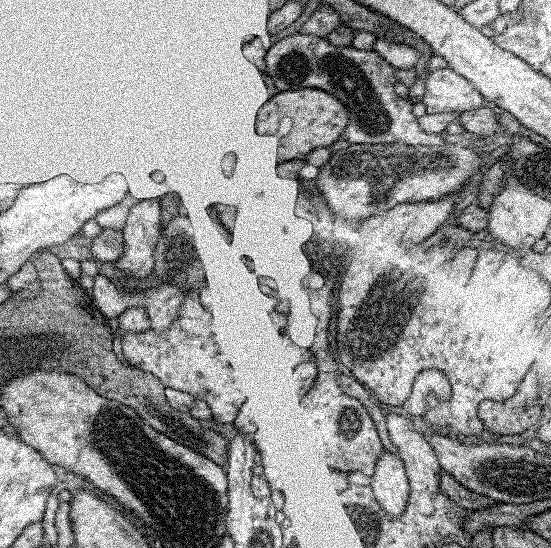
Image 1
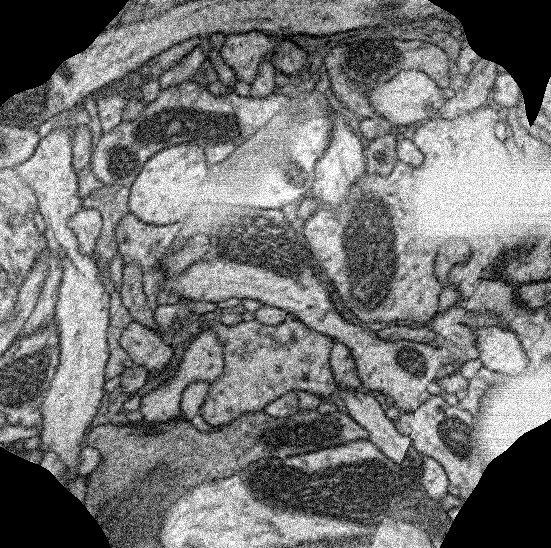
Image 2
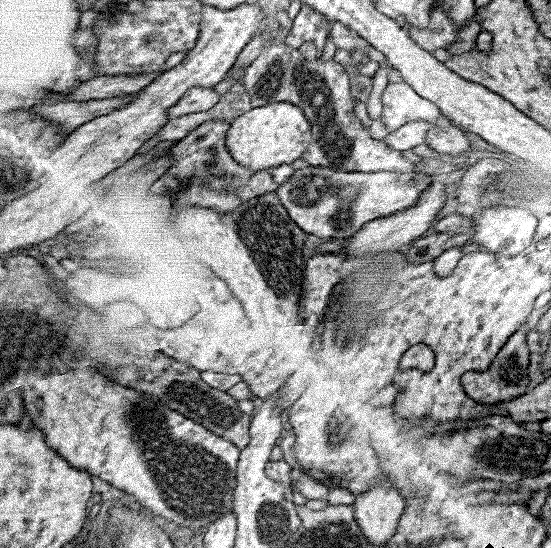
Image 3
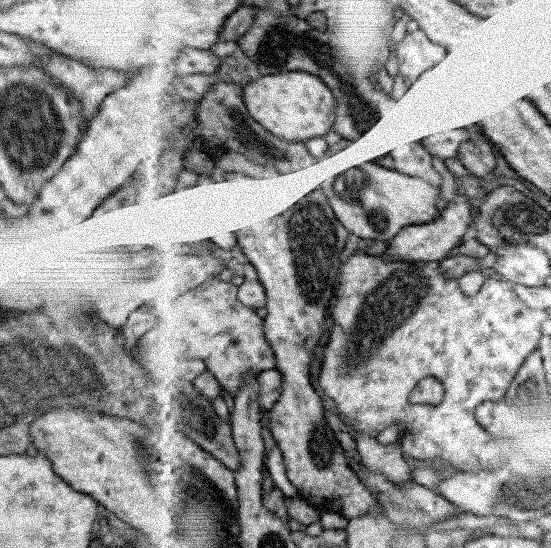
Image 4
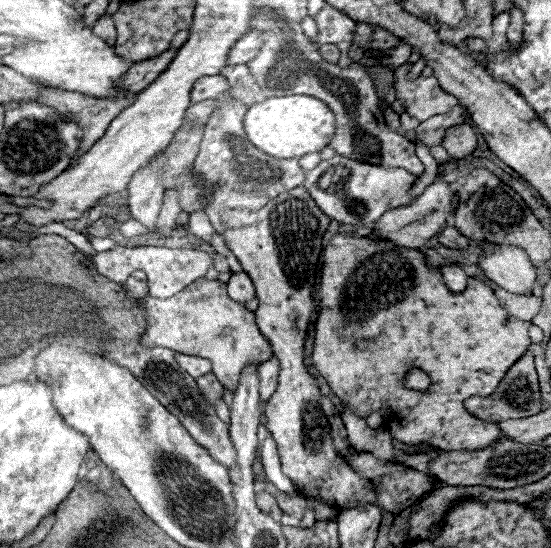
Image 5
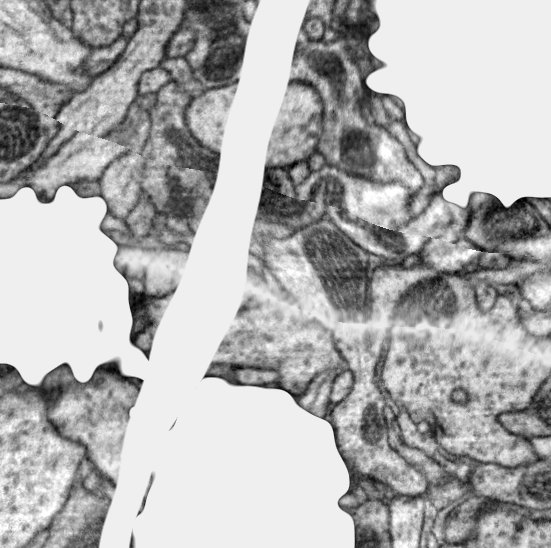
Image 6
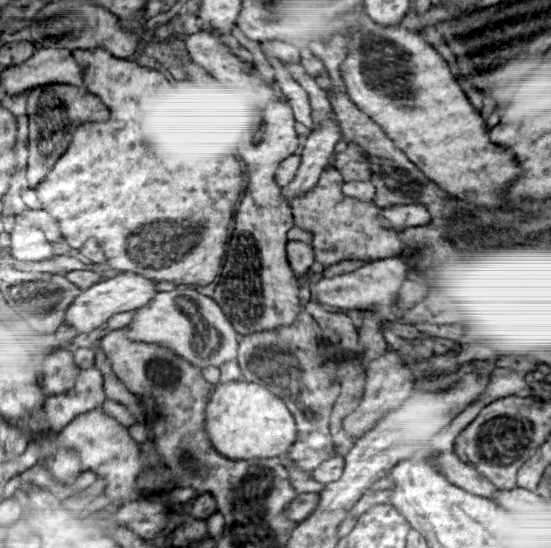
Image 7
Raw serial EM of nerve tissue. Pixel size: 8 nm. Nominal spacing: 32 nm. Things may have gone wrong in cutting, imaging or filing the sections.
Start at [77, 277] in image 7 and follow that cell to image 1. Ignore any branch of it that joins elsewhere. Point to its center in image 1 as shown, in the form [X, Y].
[472, 217]

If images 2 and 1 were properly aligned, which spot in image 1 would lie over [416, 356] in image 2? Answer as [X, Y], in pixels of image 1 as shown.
[355, 419]

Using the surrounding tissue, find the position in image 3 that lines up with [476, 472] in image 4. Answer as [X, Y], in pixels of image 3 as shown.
[463, 434]

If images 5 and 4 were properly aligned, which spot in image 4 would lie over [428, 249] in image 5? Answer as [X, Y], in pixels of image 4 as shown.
[448, 259]

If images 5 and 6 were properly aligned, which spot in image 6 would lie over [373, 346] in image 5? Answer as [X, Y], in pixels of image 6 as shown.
[428, 369]

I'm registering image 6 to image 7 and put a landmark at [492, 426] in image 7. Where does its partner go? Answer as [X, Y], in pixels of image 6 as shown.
[21, 147]

